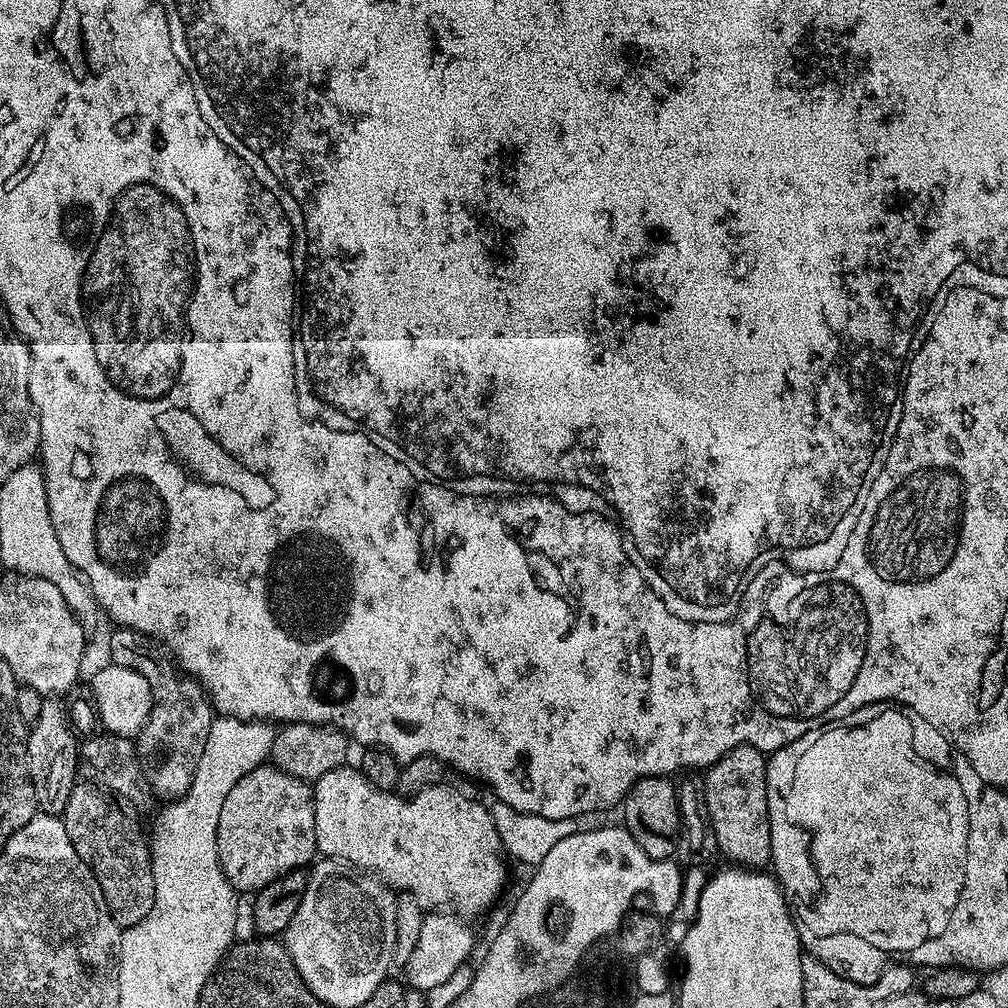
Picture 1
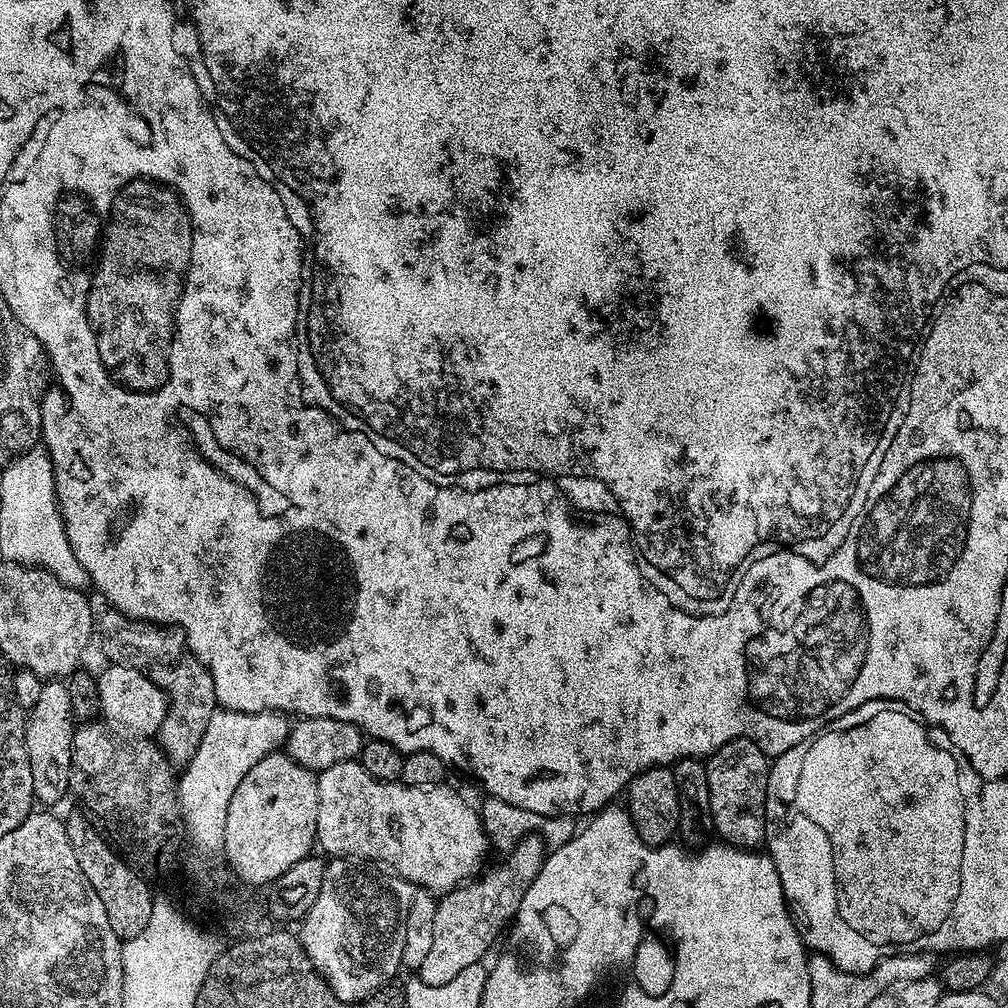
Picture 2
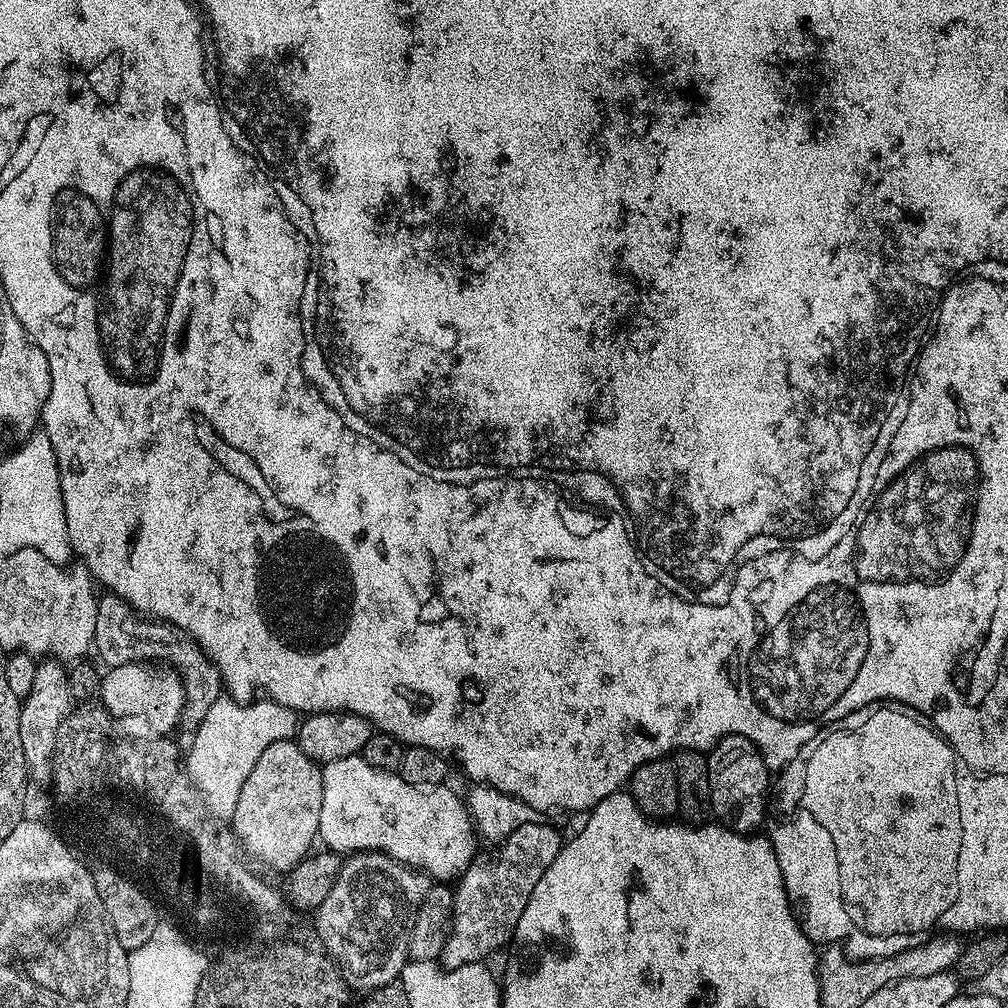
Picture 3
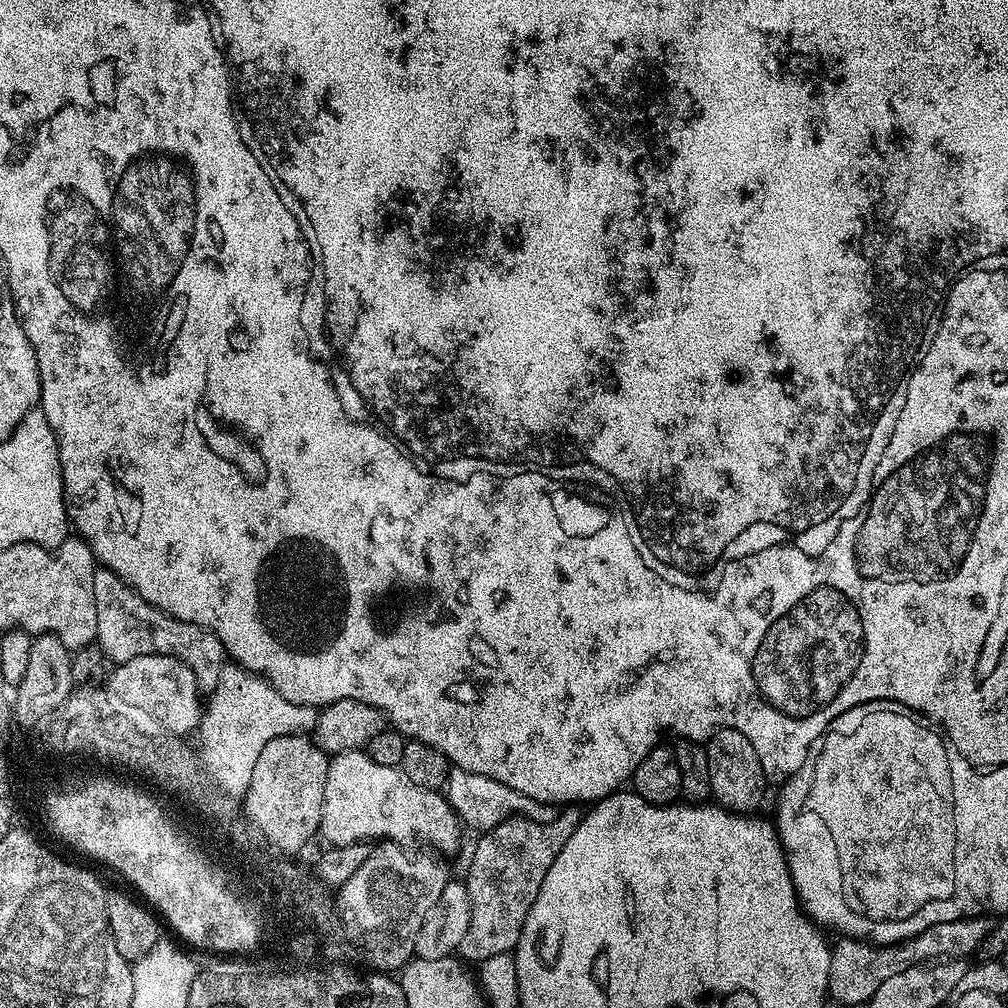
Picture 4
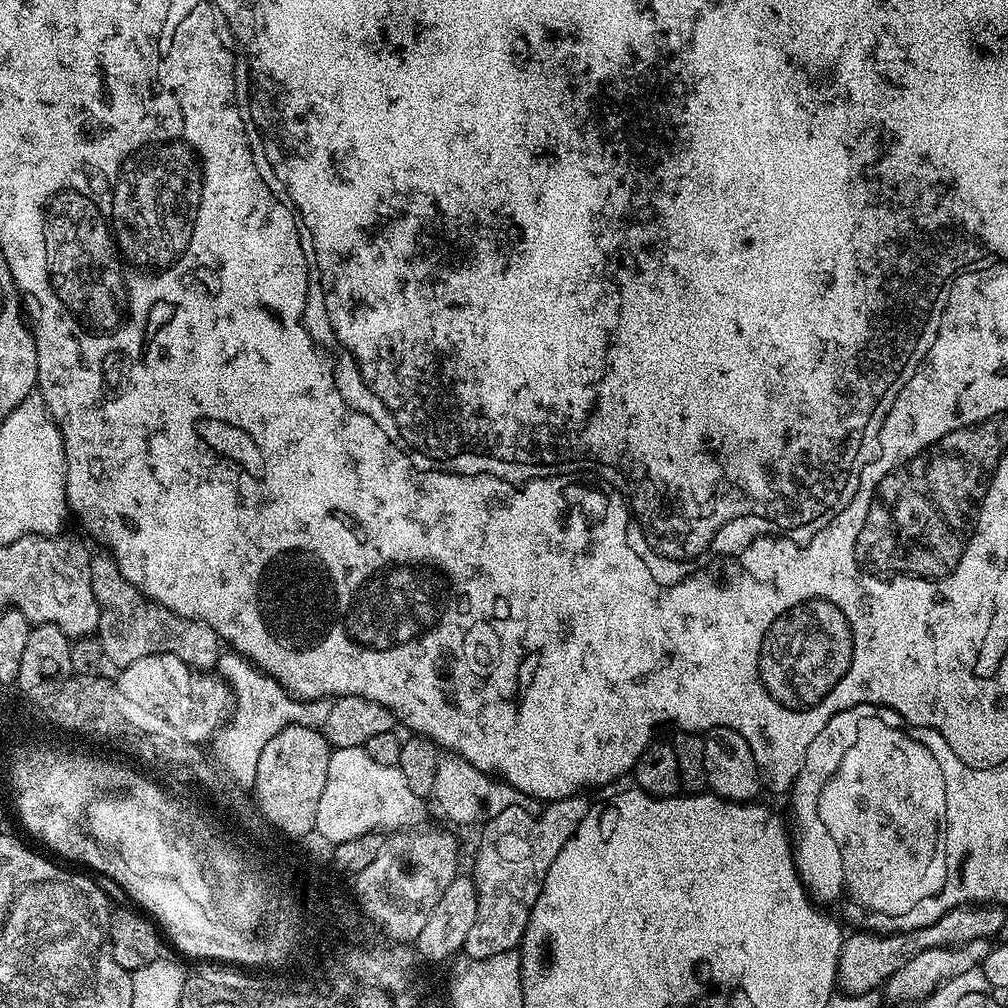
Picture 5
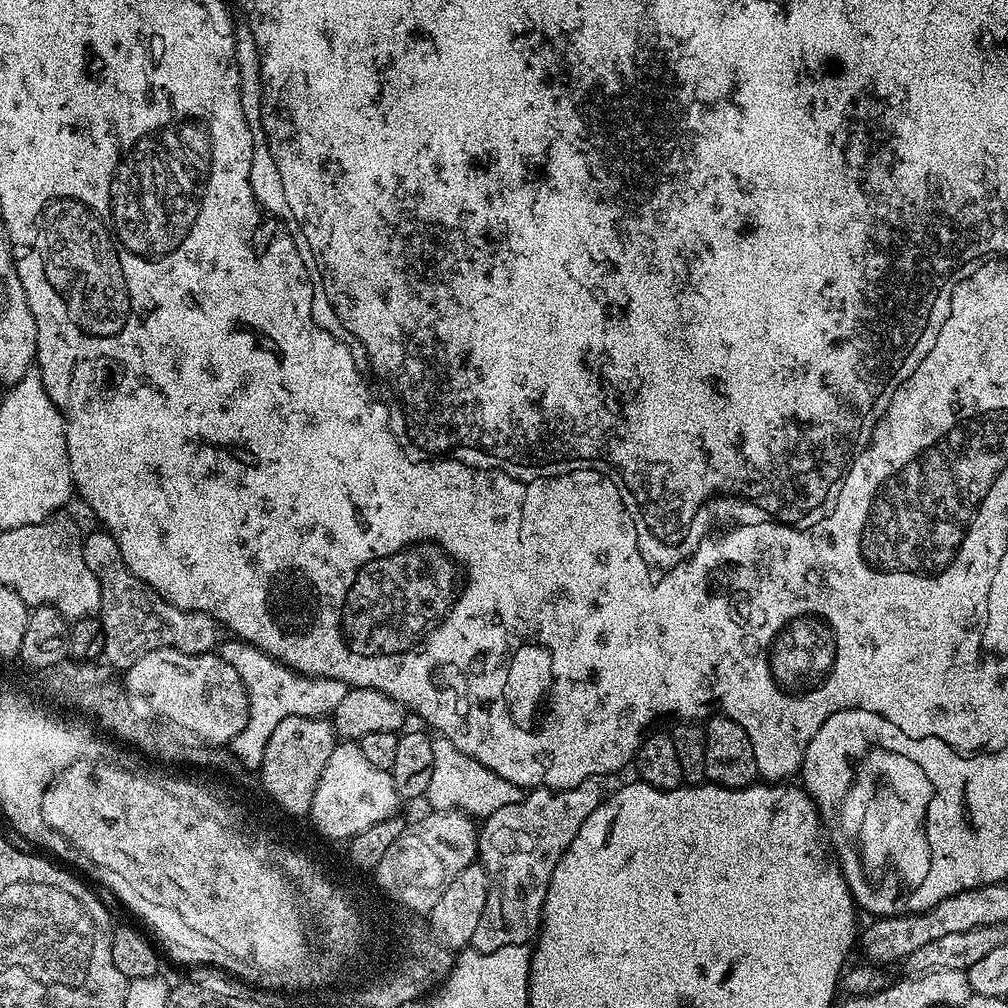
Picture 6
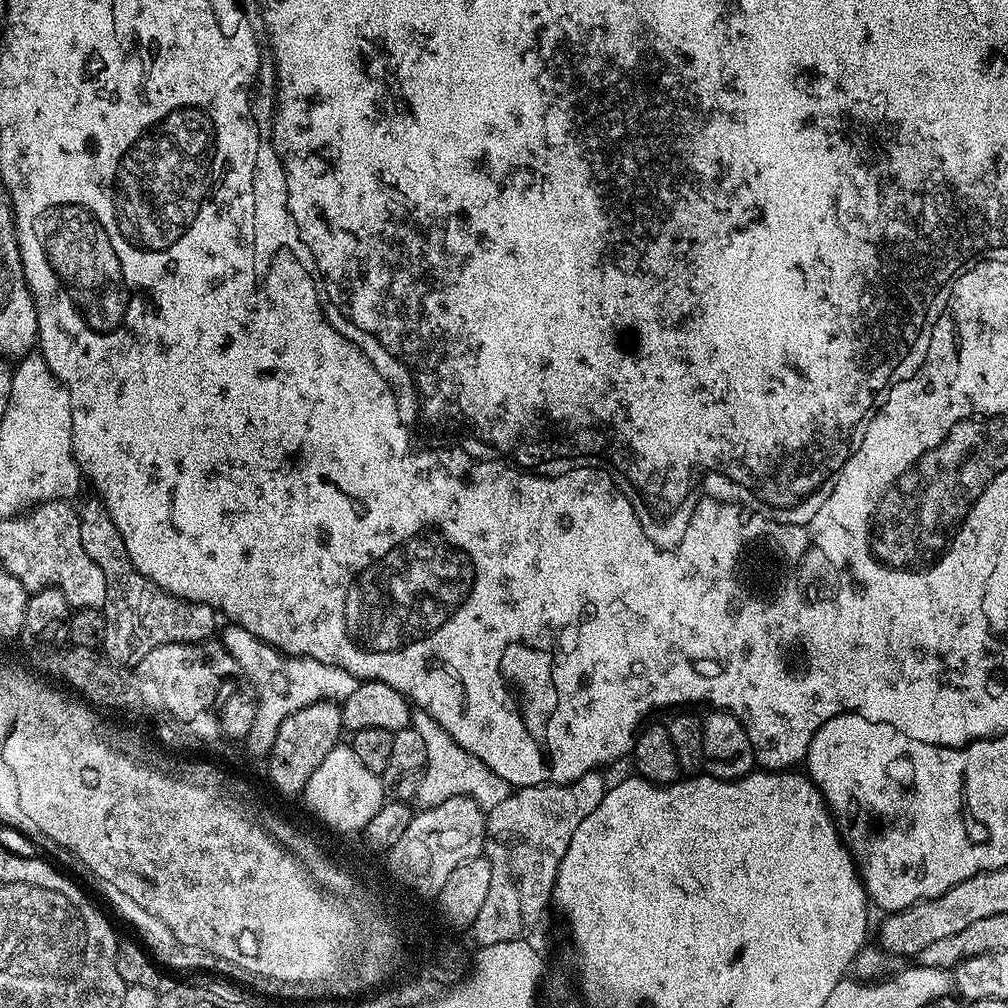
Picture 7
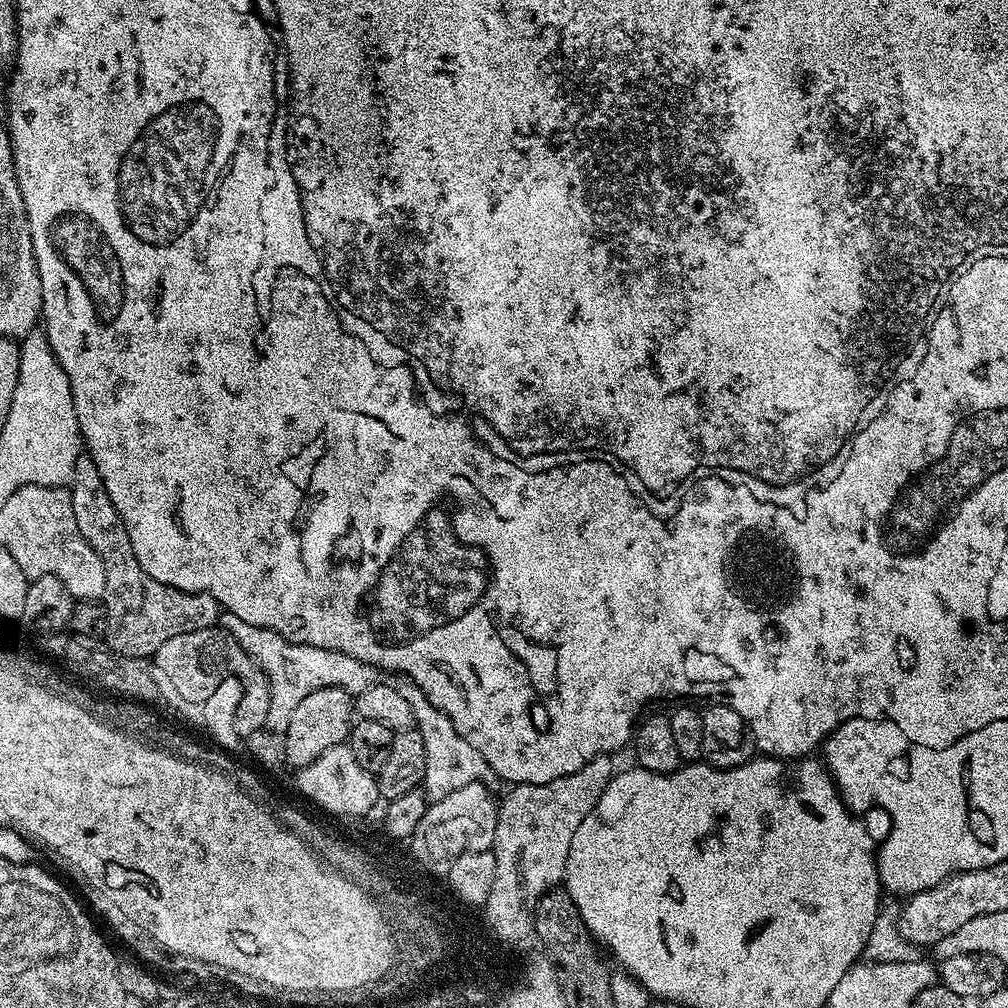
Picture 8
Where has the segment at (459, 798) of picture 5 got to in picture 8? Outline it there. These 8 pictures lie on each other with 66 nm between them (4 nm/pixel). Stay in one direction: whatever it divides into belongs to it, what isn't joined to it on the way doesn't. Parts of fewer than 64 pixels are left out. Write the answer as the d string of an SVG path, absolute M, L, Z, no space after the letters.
M400 678L395 685L398 694L410 702L415 731L422 734L422 746L426 746L426 774L422 785L425 797L429 801L441 800L462 786L487 781L490 773L486 758L482 758L482 754L478 754L478 750L474 750L474 746L470 746L470 742L466 742L458 730L454 730L454 722L450 722L450 718L446 718L446 714L442 714L442 710L434 706L434 702L430 702L430 698L426 698L426 694L422 694L412 680Z

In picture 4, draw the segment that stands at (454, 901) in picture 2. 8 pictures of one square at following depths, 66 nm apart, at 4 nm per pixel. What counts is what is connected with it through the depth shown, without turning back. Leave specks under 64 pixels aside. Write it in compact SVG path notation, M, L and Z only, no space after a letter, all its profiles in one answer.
M568 806L545 824L527 820L525 816L512 816L479 837L480 841L472 852L472 861L468 864L468 876L466 875L468 893L472 899L472 917L466 930L466 938L462 938L458 949L465 961L482 962L494 954L511 953L515 949L522 926L526 922L526 914L530 914L530 906L534 906L534 898L538 898L538 890L542 890L542 878L546 878L546 870L550 870L554 858L560 853L562 846L566 846L570 834L574 834L580 824L581 815L579 807Z

